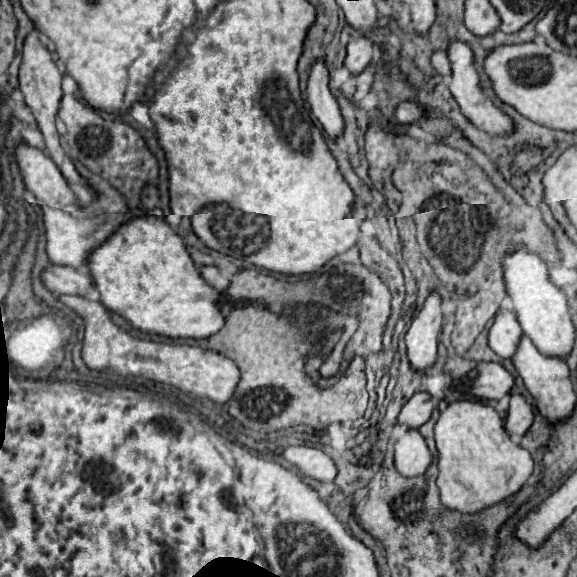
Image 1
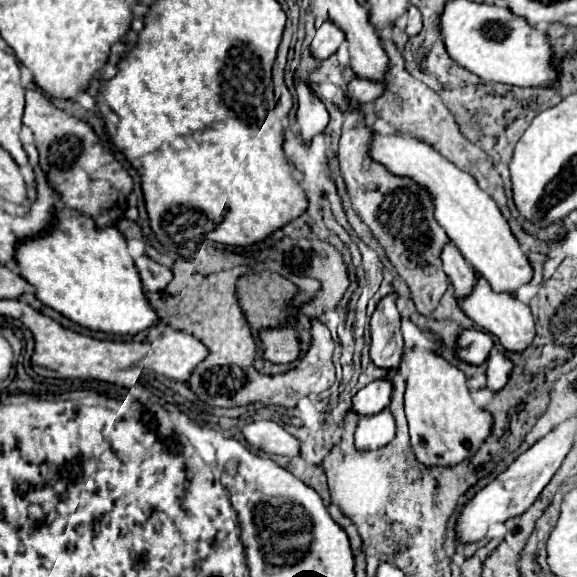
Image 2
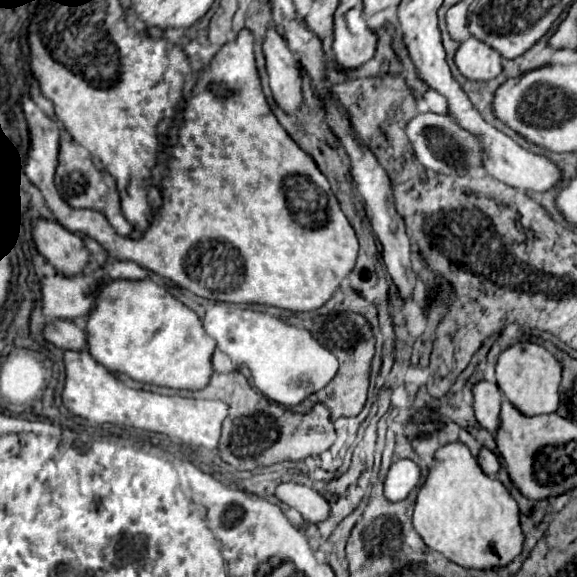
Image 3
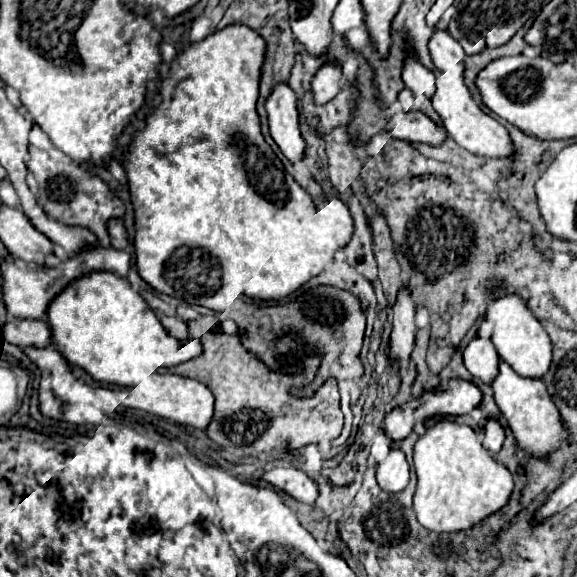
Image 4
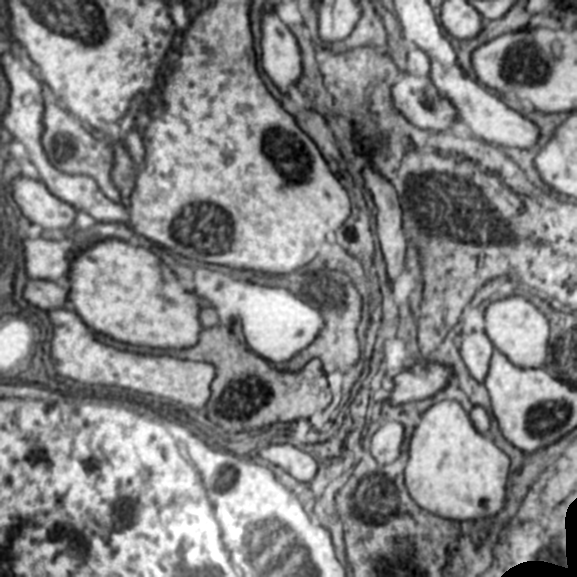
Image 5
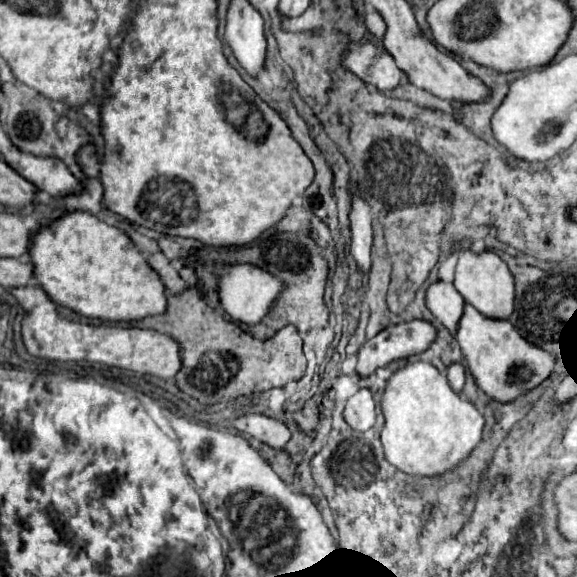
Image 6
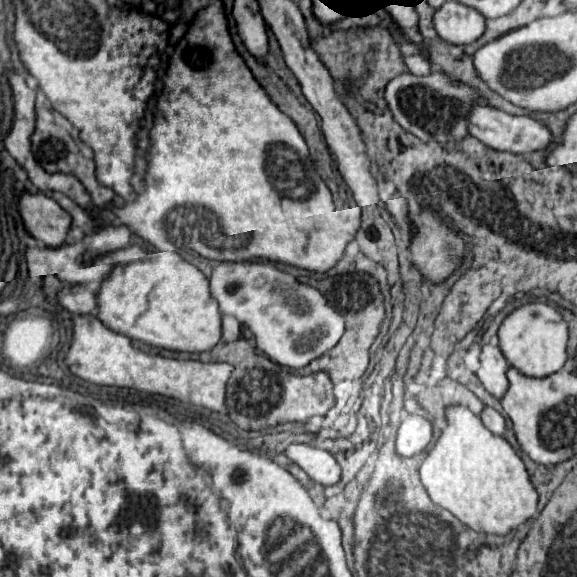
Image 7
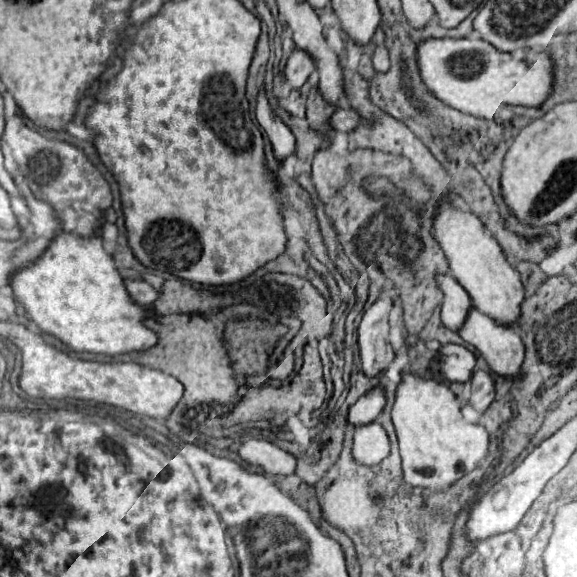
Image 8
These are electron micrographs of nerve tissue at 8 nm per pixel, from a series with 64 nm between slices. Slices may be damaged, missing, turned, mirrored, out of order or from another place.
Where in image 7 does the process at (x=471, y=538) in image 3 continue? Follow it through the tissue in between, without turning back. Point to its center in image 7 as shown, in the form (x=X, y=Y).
(x=474, y=474)

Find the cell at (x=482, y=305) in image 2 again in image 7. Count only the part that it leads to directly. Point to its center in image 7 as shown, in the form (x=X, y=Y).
(x=557, y=418)

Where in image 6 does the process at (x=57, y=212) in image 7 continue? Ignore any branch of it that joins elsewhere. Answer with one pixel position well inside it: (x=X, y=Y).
(x=11, y=190)

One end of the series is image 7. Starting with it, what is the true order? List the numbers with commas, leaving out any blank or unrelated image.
7, 3, 5, 6, 4, 1, 8, 2

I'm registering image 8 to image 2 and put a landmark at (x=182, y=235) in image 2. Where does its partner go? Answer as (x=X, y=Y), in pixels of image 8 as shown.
(x=165, y=251)

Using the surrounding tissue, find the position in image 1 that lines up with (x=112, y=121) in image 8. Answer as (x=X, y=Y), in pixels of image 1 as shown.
(x=167, y=101)

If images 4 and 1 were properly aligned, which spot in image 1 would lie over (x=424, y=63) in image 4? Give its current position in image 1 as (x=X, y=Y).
(x=461, y=29)

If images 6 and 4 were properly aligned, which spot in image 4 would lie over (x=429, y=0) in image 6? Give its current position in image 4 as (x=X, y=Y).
(x=484, y=64)

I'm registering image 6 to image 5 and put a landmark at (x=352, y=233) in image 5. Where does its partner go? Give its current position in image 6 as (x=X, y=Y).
(x=320, y=200)

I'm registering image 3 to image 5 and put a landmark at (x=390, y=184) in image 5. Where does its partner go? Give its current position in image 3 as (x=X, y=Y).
(x=400, y=223)

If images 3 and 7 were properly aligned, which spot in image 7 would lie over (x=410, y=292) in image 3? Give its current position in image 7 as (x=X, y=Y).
(x=414, y=250)

